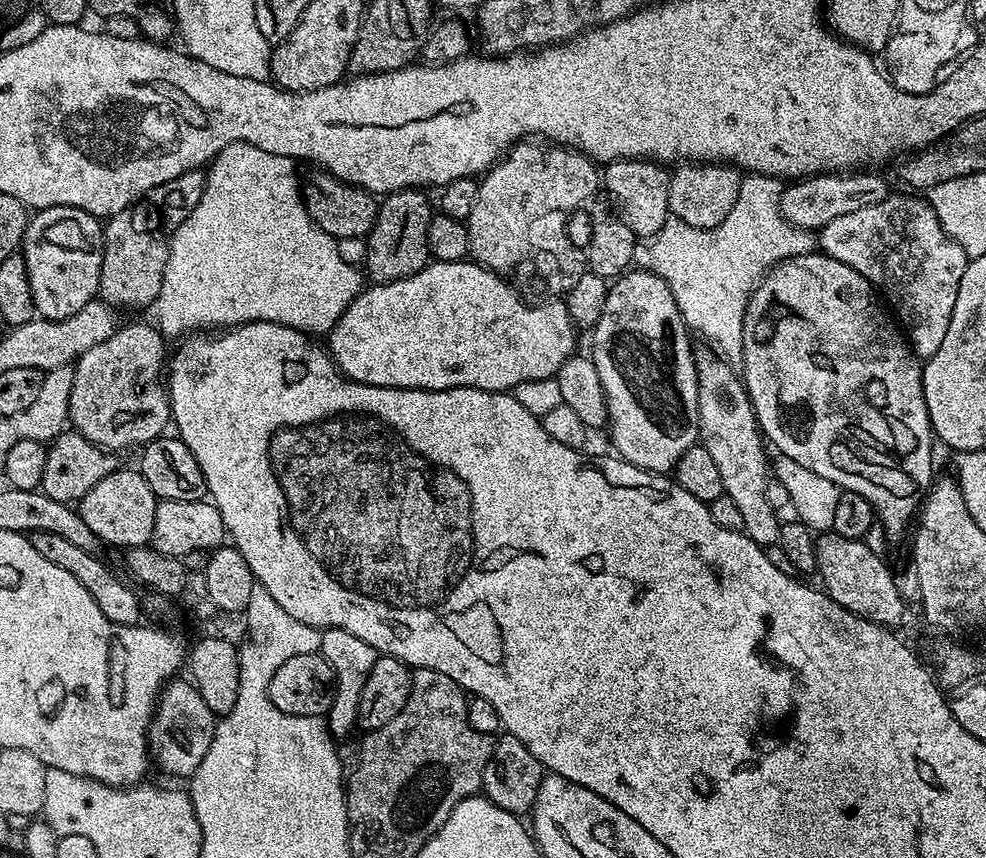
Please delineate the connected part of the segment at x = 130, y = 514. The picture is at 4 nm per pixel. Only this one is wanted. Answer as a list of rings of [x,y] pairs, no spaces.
[[[117,467],[116,471],[106,474],[98,486],[94,486],[78,502],[78,511],[82,522],[94,530],[101,545],[113,544],[119,550],[143,548],[154,534],[154,514],[158,497],[150,490],[150,482],[142,478],[135,467]]]

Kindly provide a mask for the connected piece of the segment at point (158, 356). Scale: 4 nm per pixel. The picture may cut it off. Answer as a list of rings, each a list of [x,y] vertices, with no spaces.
[[[155,323],[128,324],[117,327],[106,342],[98,342],[98,346],[90,346],[86,354],[76,361],[72,373],[74,386],[70,386],[70,406],[68,407],[68,424],[90,442],[94,442],[113,454],[120,454],[123,448],[139,449],[155,440],[169,427],[172,419],[172,407],[168,401],[166,387],[166,337]]]

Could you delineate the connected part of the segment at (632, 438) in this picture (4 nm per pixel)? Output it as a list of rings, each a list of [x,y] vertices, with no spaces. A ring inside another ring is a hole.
[[[628,270],[615,277],[610,284],[606,306],[602,306],[602,318],[598,318],[590,336],[590,355],[598,370],[598,378],[602,382],[606,398],[606,428],[607,431],[612,431],[615,455],[628,464],[645,468],[647,472],[671,473],[678,458],[682,458],[682,454],[686,454],[686,450],[697,443],[700,415],[693,337],[678,310],[678,302],[674,302],[674,294],[670,294],[670,286],[666,286],[666,282],[653,272]]]

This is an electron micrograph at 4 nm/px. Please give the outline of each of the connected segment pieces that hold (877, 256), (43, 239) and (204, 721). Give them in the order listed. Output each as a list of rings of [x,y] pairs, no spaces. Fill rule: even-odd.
[[[889,194],[874,206],[865,206],[863,210],[854,210],[854,214],[842,214],[842,218],[826,222],[826,226],[818,232],[818,248],[824,255],[838,258],[838,262],[846,262],[846,266],[858,270],[858,274],[865,276],[879,289],[894,312],[896,307],[895,315],[906,329],[913,353],[917,357],[927,358],[937,352],[938,346],[942,346],[946,338],[950,314],[954,314],[954,302],[958,302],[958,286],[970,257],[964,253],[962,246],[958,246],[958,242],[954,242],[942,230],[942,222],[938,222],[938,214],[934,214],[927,199],[920,197],[919,200],[916,197],[919,195],[908,195],[912,196]]]
[[[41,208],[29,219],[22,255],[34,298],[37,317],[46,320],[70,318],[82,306],[97,299],[102,274],[104,229],[97,217],[81,208]]]
[[[180,679],[165,684],[157,699],[152,725],[148,727],[148,751],[151,759],[160,763],[162,771],[188,778],[206,756],[218,718],[209,710],[194,684]]]

